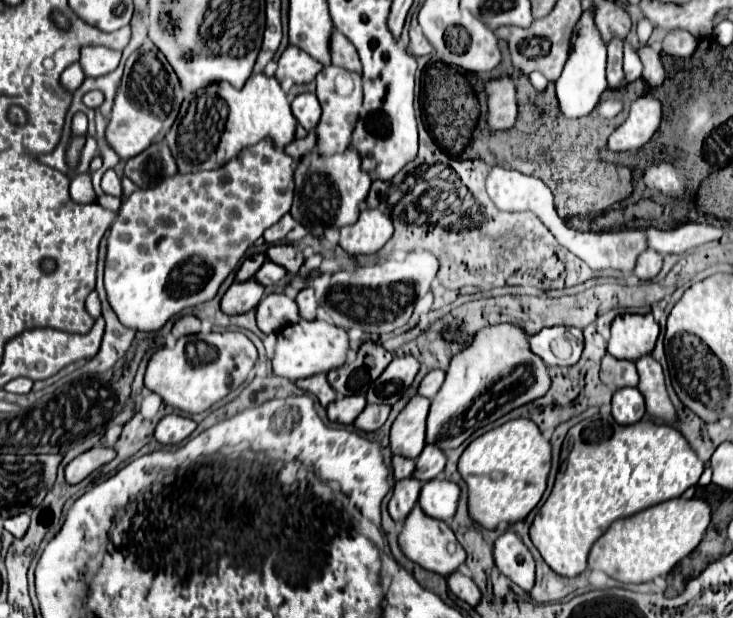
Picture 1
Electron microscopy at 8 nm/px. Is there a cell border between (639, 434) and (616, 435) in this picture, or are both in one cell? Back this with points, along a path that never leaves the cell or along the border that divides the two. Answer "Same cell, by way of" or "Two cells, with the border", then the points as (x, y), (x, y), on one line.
Same cell, by way of (628, 436)

